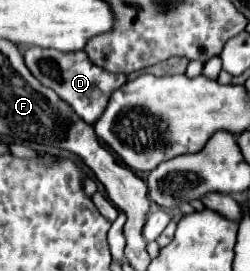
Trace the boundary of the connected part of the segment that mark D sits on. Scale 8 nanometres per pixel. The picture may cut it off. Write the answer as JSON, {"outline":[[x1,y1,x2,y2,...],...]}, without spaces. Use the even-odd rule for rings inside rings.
{"outline":[[28,47,24,51,24,61,30,73,46,87,54,89,74,111,80,119,86,119,86,123,94,125,98,121,98,115,106,109,106,103,110,95,126,83,126,75,122,73,108,73,94,63,90,63,88,55,84,51,76,53,62,53,54,49,42,49,42,47]]}

